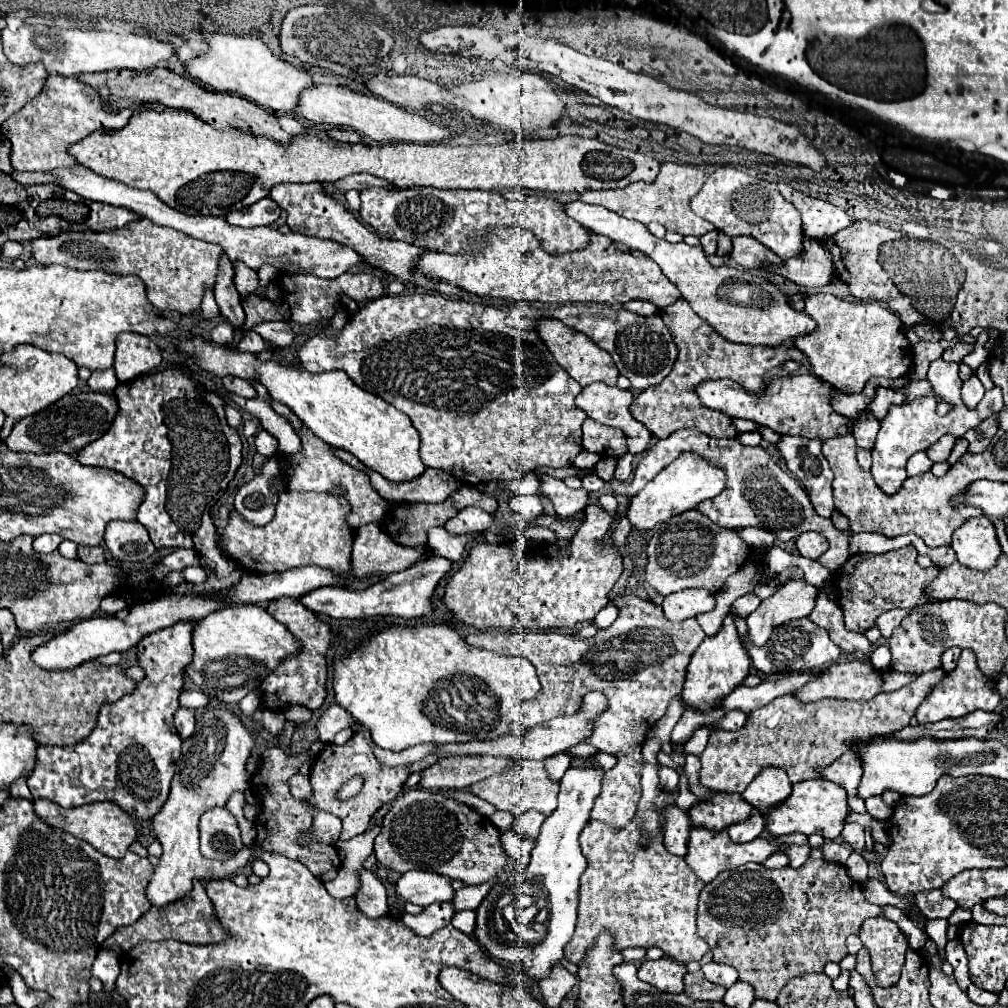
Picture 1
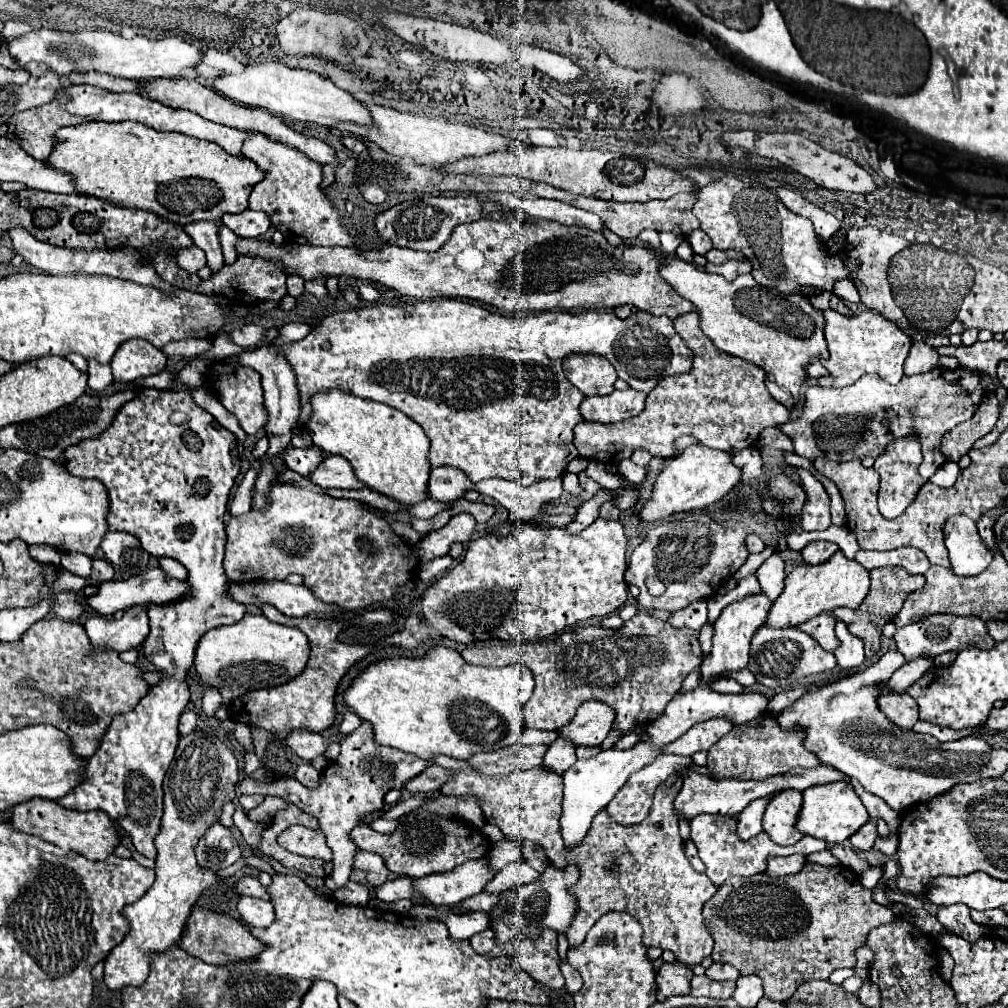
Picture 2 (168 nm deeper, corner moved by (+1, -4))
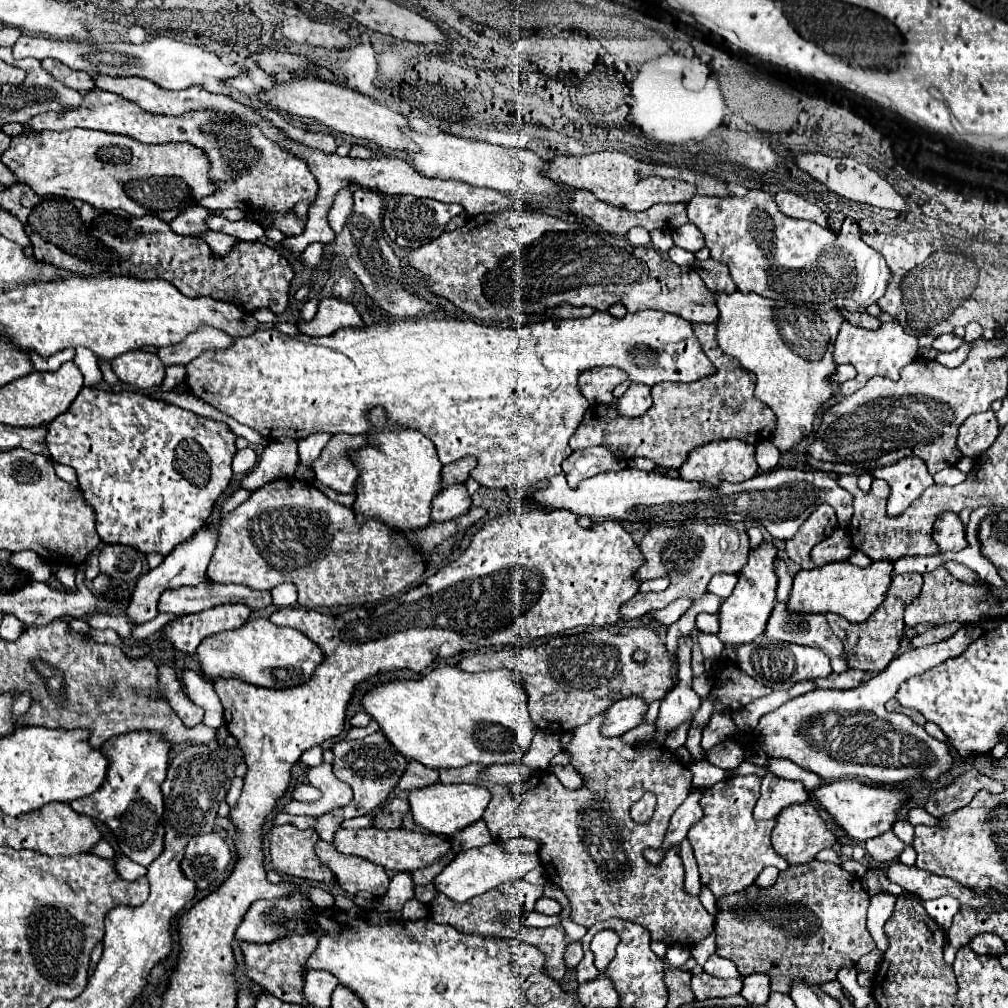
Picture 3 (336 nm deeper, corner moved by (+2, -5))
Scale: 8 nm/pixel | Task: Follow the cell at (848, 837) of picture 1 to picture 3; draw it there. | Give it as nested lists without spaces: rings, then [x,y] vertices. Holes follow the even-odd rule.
[[[887,831],[879,837],[873,837],[873,839],[867,839],[863,841],[863,847],[865,851],[869,853],[869,857],[877,863],[889,863],[889,861],[895,861],[899,857],[899,853],[903,851],[905,843],[899,841],[893,831]]]

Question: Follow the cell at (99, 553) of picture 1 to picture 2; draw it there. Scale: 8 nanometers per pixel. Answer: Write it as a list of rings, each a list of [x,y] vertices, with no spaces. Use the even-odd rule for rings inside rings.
[[[94,560],[92,576],[90,576],[90,582],[94,586],[100,582],[106,582],[106,580],[112,580],[112,576],[114,576],[114,568],[106,560]]]

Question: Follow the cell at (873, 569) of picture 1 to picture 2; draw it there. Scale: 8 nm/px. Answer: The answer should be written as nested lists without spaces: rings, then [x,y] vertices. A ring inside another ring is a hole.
[[[876,568],[870,572],[872,584],[870,584],[870,592],[864,598],[862,606],[858,610],[850,610],[850,608],[836,608],[832,610],[832,616],[836,620],[842,620],[846,624],[846,628],[850,630],[850,634],[858,636],[864,646],[866,646],[866,656],[874,656],[880,646],[882,646],[882,628],[886,622],[890,622],[902,608],[906,596],[918,588],[924,586],[924,576],[912,576],[908,574],[904,568]]]

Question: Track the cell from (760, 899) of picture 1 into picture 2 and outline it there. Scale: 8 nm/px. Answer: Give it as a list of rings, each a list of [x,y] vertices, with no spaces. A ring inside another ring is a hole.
[[[806,862],[804,868],[792,876],[734,876],[728,882],[730,886],[724,886],[704,906],[706,924],[714,936],[712,960],[736,966],[742,976],[760,976],[764,982],[764,996],[778,1002],[786,1002],[802,982],[826,980],[838,968],[854,968],[854,952],[856,948],[866,944],[870,930],[894,920],[890,908],[872,902],[872,890],[864,888],[858,874],[852,870],[848,872],[846,866],[830,868]]]

